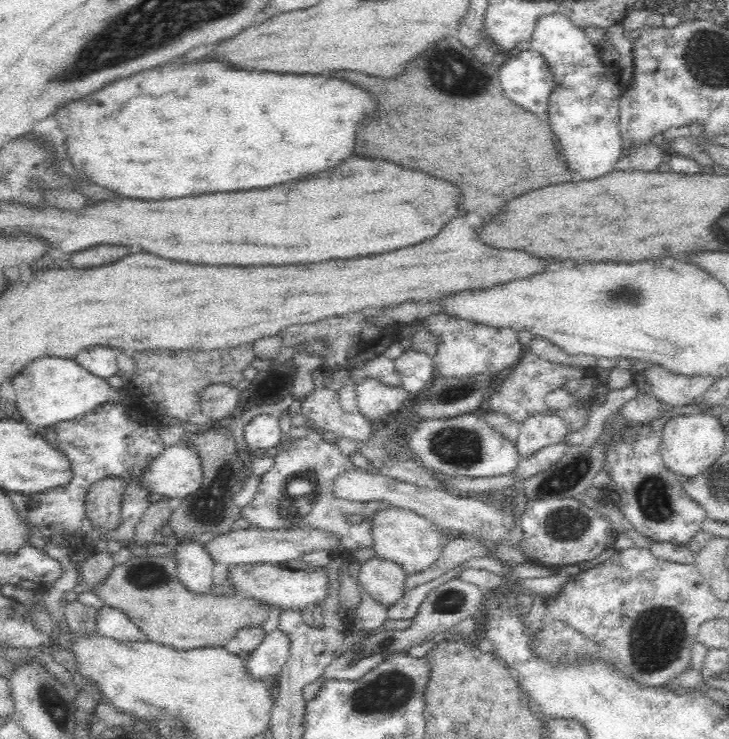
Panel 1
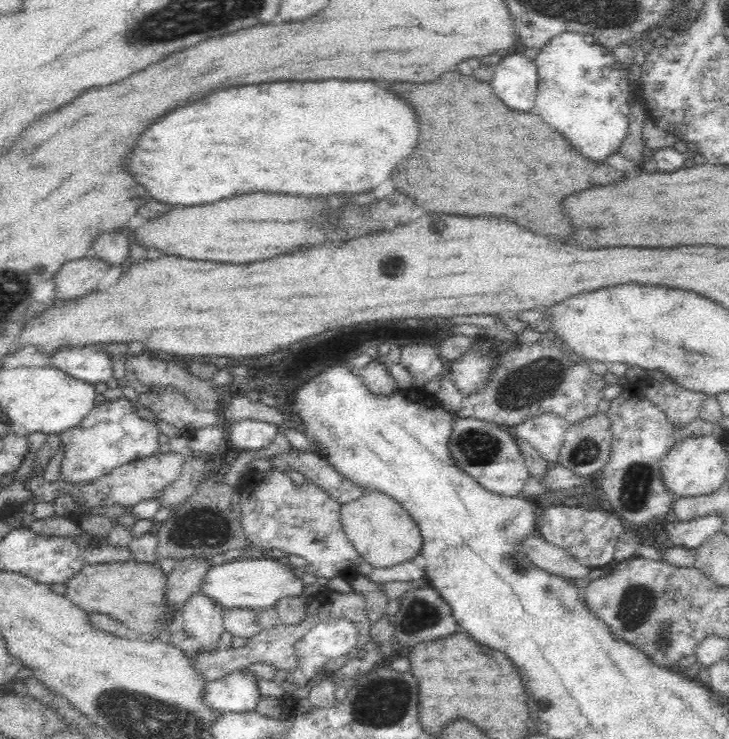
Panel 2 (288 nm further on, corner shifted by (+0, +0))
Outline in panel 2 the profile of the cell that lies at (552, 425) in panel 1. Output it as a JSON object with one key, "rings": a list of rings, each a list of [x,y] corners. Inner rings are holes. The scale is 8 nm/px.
{"rings":[[[542,414],[536,418],[530,418],[514,428],[514,434],[518,438],[524,438],[532,448],[548,462],[558,464],[558,452],[564,444],[566,432],[570,424],[568,420],[554,416],[554,414]]]}

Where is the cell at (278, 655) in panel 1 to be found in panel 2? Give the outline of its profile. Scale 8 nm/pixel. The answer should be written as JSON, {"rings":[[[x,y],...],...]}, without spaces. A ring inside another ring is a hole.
{"rings":[[[248,666],[228,676],[222,676],[216,682],[208,682],[206,702],[208,706],[224,710],[226,714],[256,712],[256,704],[260,702],[258,676]]]}

